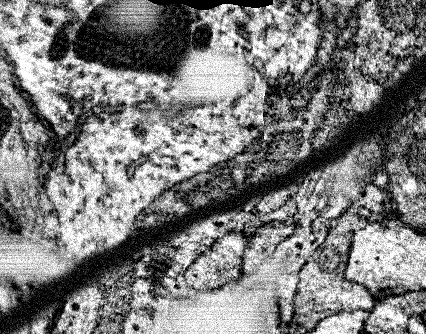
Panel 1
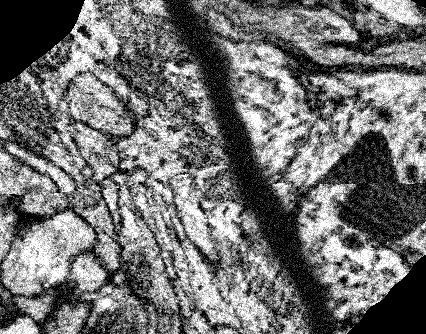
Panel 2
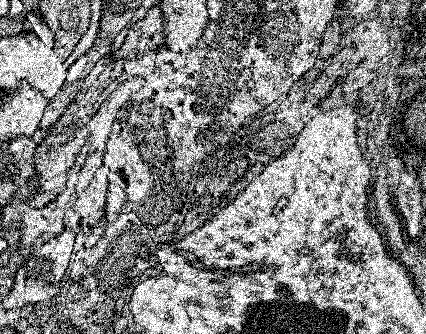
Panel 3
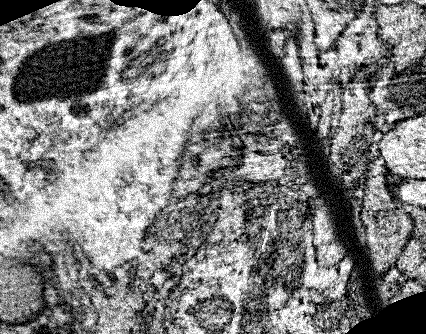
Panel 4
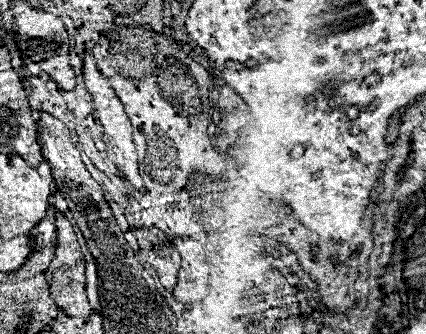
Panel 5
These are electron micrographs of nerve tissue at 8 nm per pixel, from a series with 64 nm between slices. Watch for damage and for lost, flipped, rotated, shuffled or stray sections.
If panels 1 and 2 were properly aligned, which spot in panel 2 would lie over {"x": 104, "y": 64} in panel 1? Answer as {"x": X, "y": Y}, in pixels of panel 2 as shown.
{"x": 344, "y": 149}

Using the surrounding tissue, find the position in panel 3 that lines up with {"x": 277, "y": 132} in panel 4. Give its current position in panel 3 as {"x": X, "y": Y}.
{"x": 156, "y": 188}

